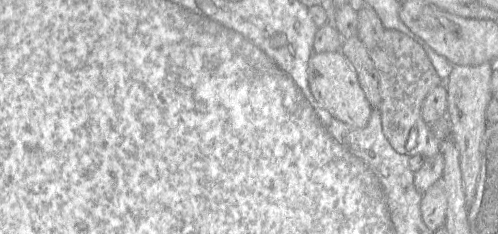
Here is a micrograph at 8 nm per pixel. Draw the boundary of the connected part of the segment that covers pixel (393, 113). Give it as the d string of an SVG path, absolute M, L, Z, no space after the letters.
M385 29L370 57L379 76L380 113L384 136L399 154L432 157L440 152L440 143L422 119L421 106L429 91L442 84L428 55L420 44L397 31Z

